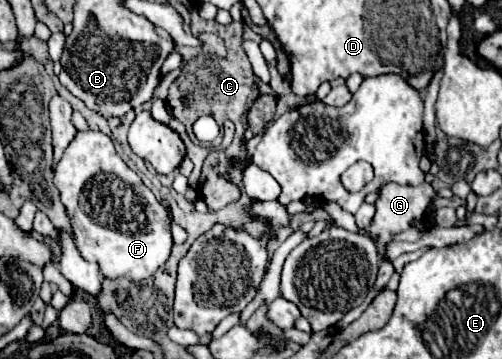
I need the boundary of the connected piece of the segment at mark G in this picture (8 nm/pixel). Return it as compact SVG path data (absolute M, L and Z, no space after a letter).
M385 183L381 189L379 189L379 197L375 201L375 207L377 207L377 213L369 225L369 233L371 237L375 239L375 245L377 245L377 251L379 251L379 275L377 275L377 281L375 281L375 287L381 291L385 289L389 277L395 273L395 267L389 259L385 259L385 247L393 241L393 235L397 233L403 233L407 231L409 227L413 227L417 221L423 221L423 215L425 215L425 209L431 201L431 197L435 195L433 187L429 183L421 183L417 187L411 187L411 185L397 185L397 183Z

